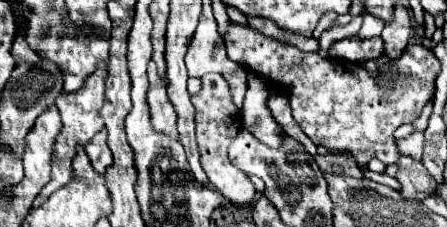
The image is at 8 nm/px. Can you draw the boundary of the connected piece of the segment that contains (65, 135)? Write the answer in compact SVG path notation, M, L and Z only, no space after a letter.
M97 66L97 70L85 80L85 86L81 90L75 92L61 92L57 96L57 108L61 112L61 120L63 120L63 128L55 138L55 146L53 146L53 162L51 162L51 180L49 184L41 190L41 194L37 196L37 200L33 202L35 206L39 206L41 202L45 202L49 198L51 192L55 192L57 188L65 186L71 178L73 178L73 168L71 168L71 160L75 156L75 146L81 144L85 146L93 134L97 134L103 128L99 110L103 106L103 98L105 98L105 76L107 76L107 66Z

